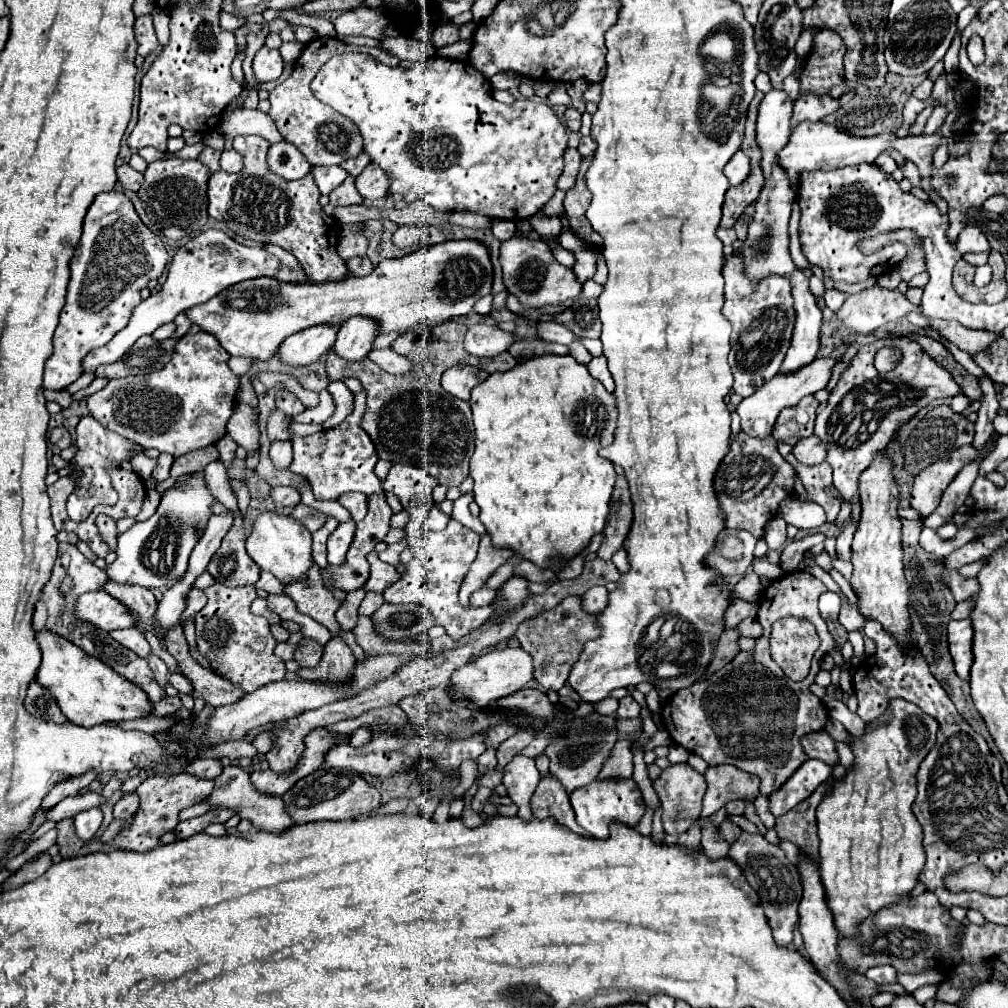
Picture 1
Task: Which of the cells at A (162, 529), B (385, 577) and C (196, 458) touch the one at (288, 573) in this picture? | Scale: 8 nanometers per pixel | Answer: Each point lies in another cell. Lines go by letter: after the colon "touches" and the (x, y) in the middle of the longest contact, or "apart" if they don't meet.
A: apart
B: apart
C: apart

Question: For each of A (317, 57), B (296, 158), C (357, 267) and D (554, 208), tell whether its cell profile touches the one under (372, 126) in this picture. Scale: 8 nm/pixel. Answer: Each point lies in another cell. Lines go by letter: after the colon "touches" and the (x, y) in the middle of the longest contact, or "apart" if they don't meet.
A: touches (331, 106)
B: apart
C: apart
D: touches (548, 200)

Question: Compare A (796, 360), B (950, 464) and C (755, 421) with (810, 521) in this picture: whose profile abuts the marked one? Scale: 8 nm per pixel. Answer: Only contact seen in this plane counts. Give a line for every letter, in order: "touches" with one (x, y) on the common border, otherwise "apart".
A: apart
B: apart
C: apart

